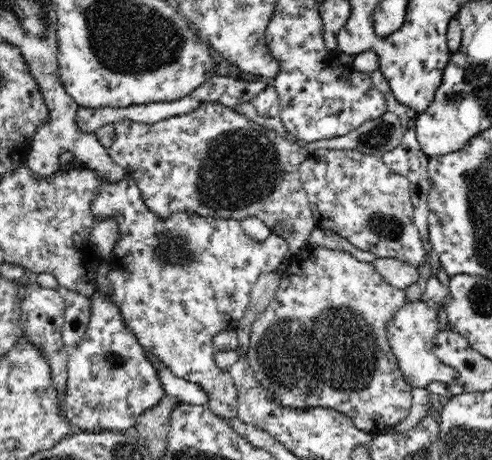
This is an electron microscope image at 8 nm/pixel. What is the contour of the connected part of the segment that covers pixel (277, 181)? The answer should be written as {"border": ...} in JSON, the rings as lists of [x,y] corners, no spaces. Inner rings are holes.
{"border":[[[205,102],[188,114],[171,116],[154,124],[131,120],[115,123],[112,146],[107,152],[134,179],[146,206],[160,218],[165,219],[175,212],[234,220],[256,217],[268,225],[272,235],[286,240],[291,255],[306,247],[316,220],[298,170],[296,176],[288,174],[276,154],[274,138],[277,136],[276,131],[252,122],[236,110],[220,103]]]}

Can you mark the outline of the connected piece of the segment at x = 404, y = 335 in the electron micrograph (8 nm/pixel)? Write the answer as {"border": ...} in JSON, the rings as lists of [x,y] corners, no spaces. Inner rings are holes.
{"border":[[[410,301],[398,309],[393,319],[387,324],[387,337],[392,354],[398,361],[398,369],[406,377],[412,389],[427,389],[432,382],[450,385],[458,379],[458,371],[443,364],[433,352],[433,340],[437,335],[439,317],[442,311],[434,311],[424,301]]]}

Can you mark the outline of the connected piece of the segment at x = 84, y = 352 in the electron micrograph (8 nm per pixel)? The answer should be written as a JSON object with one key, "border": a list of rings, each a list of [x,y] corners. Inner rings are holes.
{"border":[[[95,290],[90,296],[89,296],[89,306],[90,306],[90,316],[89,316],[89,323],[87,324],[87,328],[85,330],[85,333],[82,335],[82,338],[77,342],[76,345],[73,345],[73,347],[68,347],[68,381],[67,381],[67,392],[66,392],[66,398],[62,401],[62,409],[66,416],[66,420],[72,424],[72,426],[75,428],[80,428],[81,430],[88,431],[94,430],[94,432],[100,432],[103,428],[105,430],[109,431],[115,431],[120,432],[121,430],[128,430],[128,428],[135,427],[137,424],[138,418],[146,410],[152,409],[162,398],[164,398],[165,388],[162,387],[162,382],[159,380],[159,373],[157,372],[157,369],[147,358],[147,353],[143,350],[142,345],[138,342],[138,337],[136,335],[132,334],[130,330],[128,330],[128,327],[124,325],[124,319],[122,319],[122,315],[120,315],[120,312],[118,312],[118,305],[114,304],[111,300],[111,297],[108,297],[108,295],[102,293],[102,291]]]}

